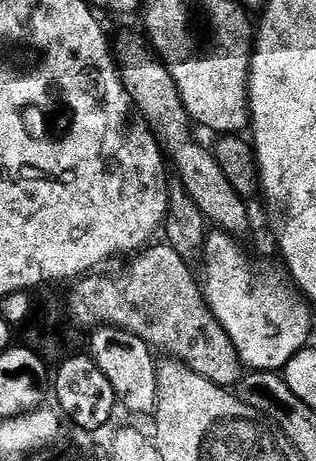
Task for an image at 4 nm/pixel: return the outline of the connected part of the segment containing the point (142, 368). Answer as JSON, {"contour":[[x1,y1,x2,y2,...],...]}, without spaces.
{"contour":[[100,326,90,333,91,349,89,355,95,365,109,378,109,386,113,386,116,401,123,404,131,412,143,416,154,413,157,402,157,360,150,344,119,328]]}

